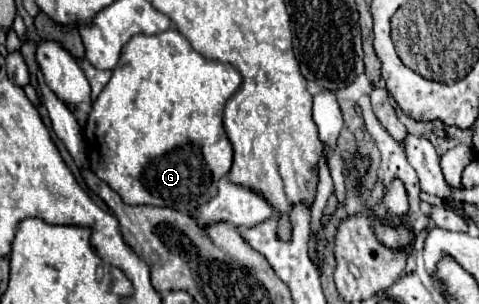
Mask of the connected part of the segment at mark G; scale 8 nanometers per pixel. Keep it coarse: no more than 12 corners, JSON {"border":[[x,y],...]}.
{"border":[[176,29],[134,35],[92,103],[90,169],[192,213],[242,83]]}

